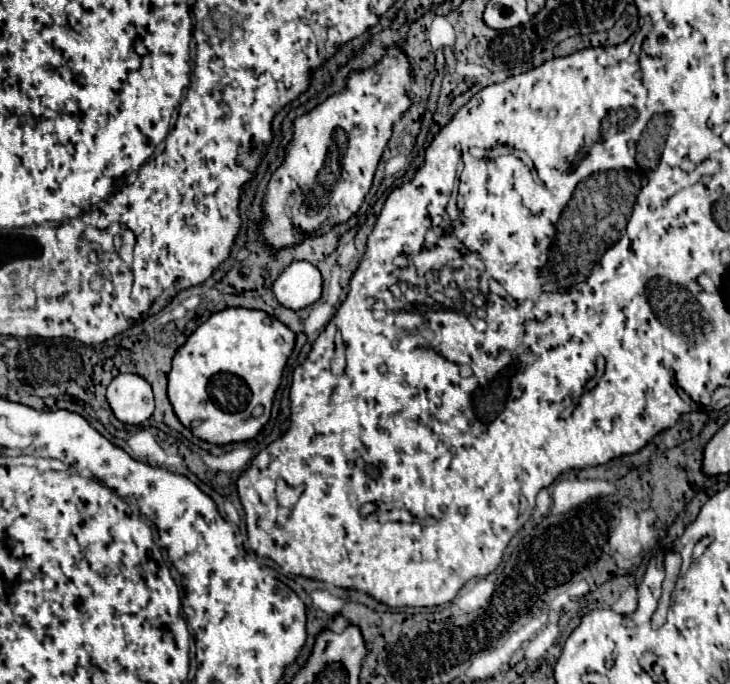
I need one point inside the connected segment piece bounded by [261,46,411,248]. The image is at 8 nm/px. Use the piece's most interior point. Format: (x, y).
(329, 167)

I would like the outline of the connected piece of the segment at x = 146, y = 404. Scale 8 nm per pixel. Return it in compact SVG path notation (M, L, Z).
M119 374L107 388L113 414L125 424L141 424L153 414L151 384L139 374Z

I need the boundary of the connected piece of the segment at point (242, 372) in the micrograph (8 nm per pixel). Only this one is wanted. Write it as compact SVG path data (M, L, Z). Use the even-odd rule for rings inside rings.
M247 308L215 312L173 356L167 394L181 424L211 444L255 438L271 416L273 396L293 344L295 334L265 312Z

